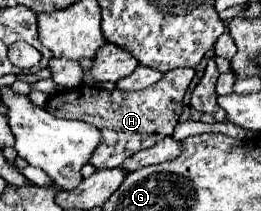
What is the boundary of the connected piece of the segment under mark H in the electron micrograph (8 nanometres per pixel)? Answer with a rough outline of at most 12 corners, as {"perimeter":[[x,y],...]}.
{"perimeter":[[193,68],[139,92],[83,84],[51,94],[57,118],[95,124],[97,170],[173,134]]}

